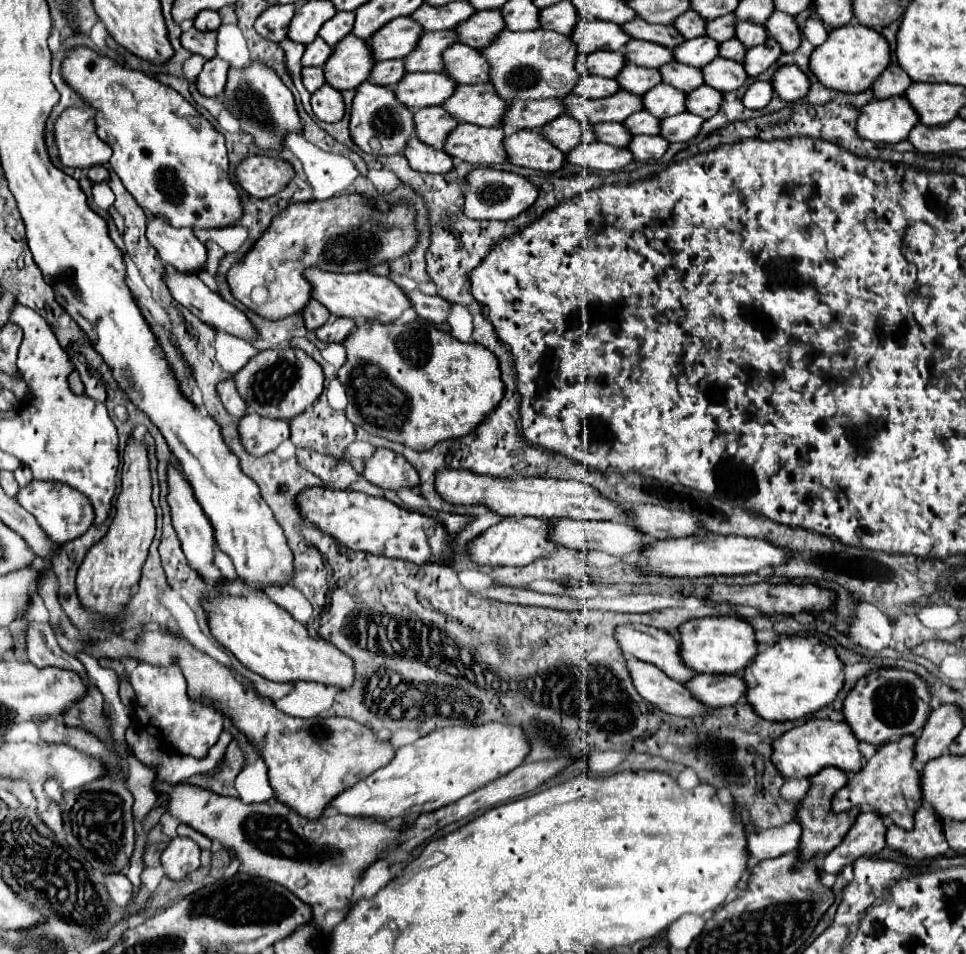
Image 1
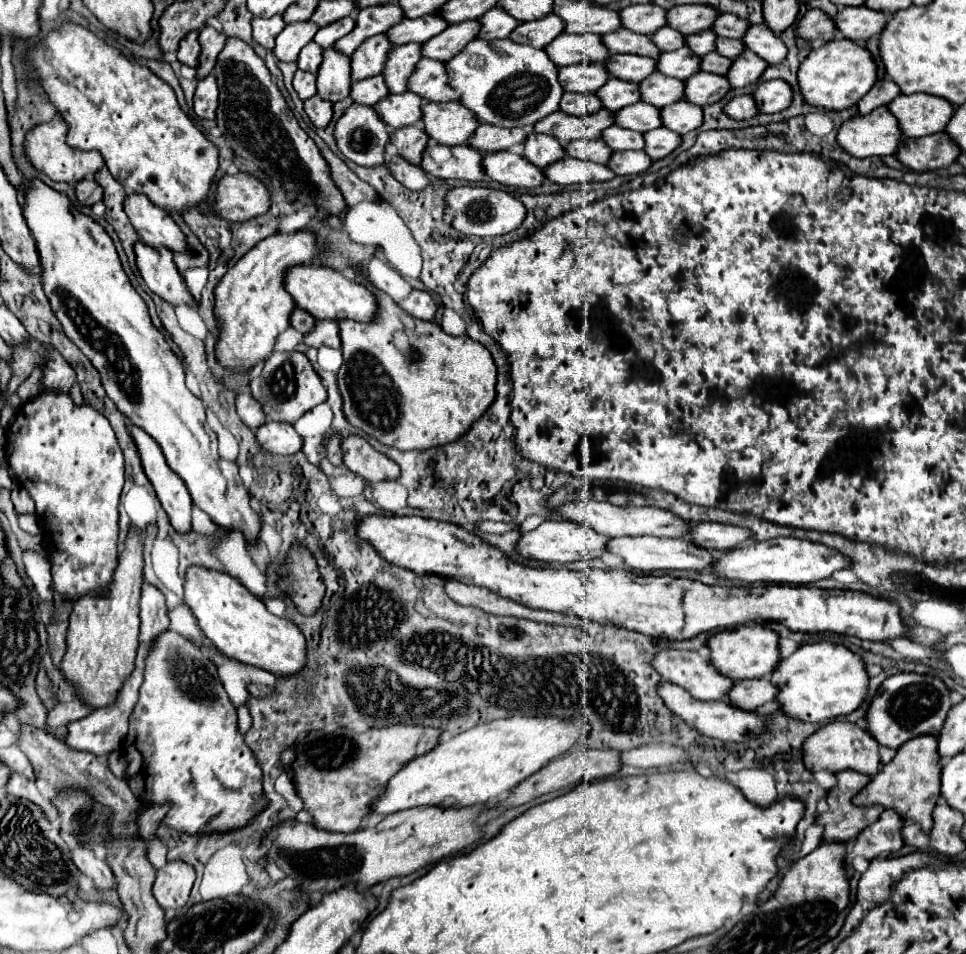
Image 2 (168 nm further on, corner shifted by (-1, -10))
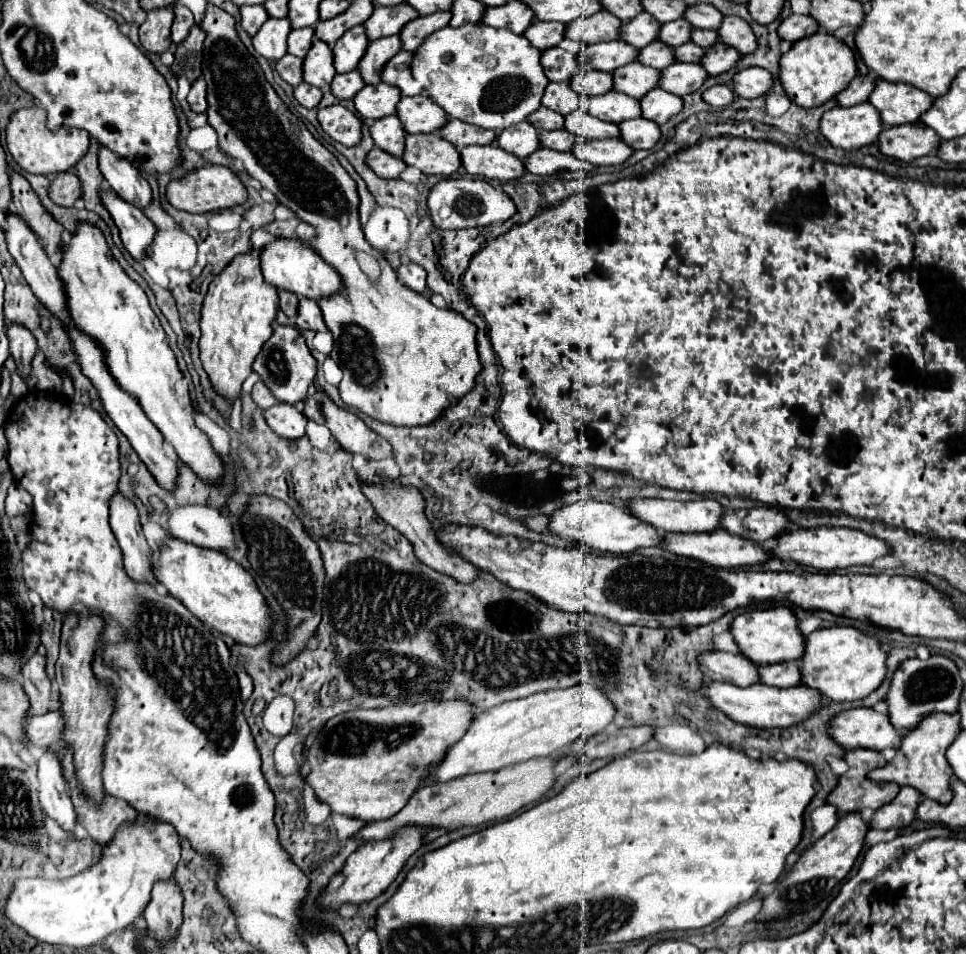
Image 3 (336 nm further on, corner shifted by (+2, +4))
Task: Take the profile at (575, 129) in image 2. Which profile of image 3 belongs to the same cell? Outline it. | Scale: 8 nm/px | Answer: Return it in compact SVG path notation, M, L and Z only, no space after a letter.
M541 106L537 112L529 114L529 122L539 130L559 130L565 124L565 116Z

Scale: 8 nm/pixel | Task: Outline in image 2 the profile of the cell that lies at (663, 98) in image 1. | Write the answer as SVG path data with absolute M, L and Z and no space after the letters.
M646 102L630 104L628 108L622 108L620 112L616 112L616 126L644 134L648 130L662 126L660 110L654 108L652 104L646 104Z

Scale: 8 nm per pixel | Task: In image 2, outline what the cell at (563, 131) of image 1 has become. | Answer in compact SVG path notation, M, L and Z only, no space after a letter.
M534 132L524 140L522 156L530 164L544 170L548 164L554 164L560 158L564 158L564 146L554 136L544 136L544 134Z

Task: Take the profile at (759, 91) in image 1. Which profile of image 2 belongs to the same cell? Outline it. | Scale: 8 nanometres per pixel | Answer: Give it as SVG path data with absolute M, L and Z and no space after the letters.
M750 94L746 96L736 96L732 98L726 106L724 106L724 112L734 118L734 120L748 120L752 116L758 114L758 108L756 108L756 102Z

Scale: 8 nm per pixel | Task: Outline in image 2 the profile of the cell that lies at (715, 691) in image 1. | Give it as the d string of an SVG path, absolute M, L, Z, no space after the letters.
M758 678L758 680L740 680L734 684L728 700L742 708L742 710L756 710L764 706L766 702L774 702L776 698L776 686L768 678Z

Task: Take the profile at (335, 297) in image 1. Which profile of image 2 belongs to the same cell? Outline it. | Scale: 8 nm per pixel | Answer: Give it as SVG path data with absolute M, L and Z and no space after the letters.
M298 264L288 268L288 274L284 276L284 288L294 298L296 306L312 314L316 320L356 320L356 322L368 322L376 316L376 298L374 294L358 284L356 280L344 278L338 270L326 268L326 266L314 266L314 264Z

